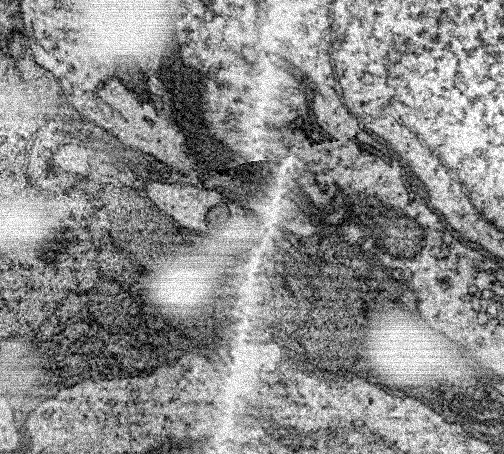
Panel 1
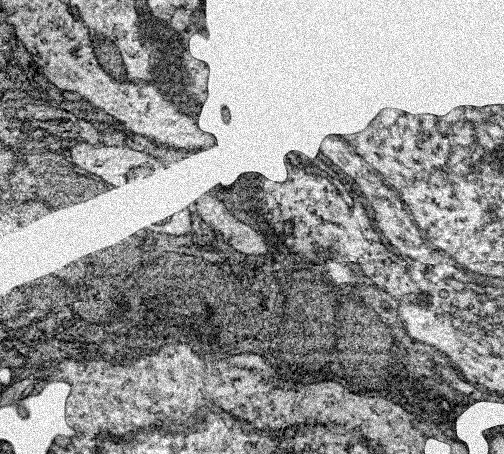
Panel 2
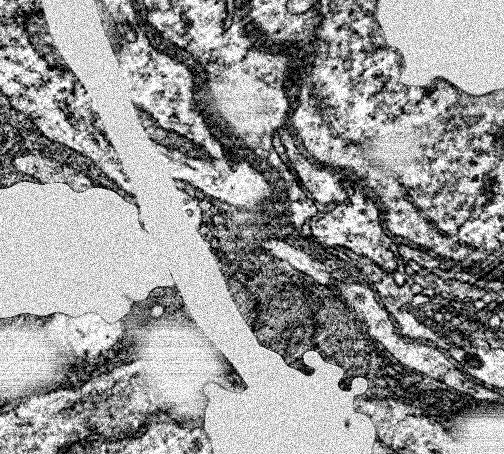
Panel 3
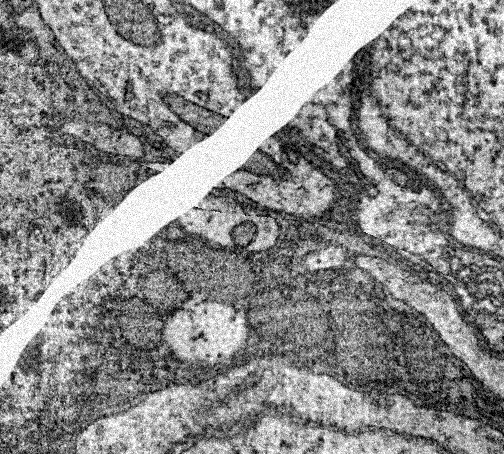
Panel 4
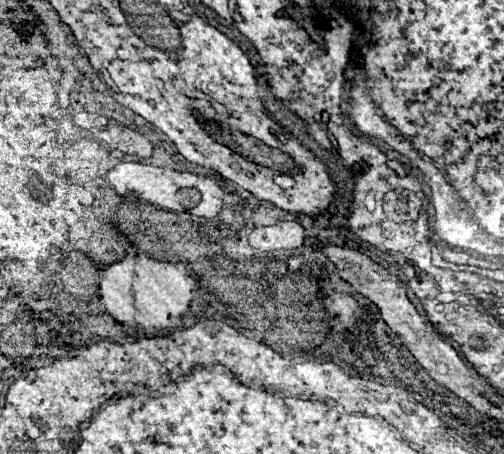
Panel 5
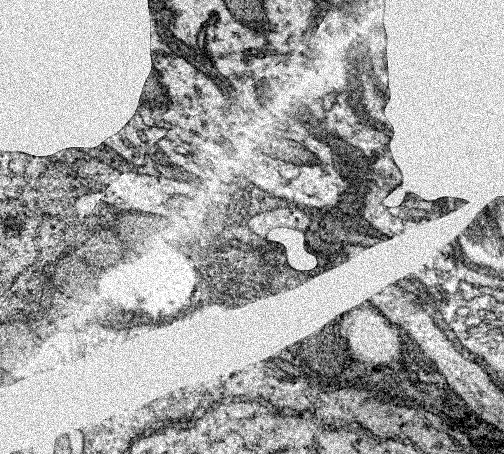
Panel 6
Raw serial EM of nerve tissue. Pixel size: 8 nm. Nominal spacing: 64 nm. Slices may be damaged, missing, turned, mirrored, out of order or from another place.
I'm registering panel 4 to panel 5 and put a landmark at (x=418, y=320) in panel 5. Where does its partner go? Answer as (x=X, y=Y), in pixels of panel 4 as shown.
(x=477, y=335)

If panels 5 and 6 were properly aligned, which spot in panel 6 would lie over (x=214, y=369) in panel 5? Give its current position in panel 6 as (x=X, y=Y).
(x=245, y=407)

